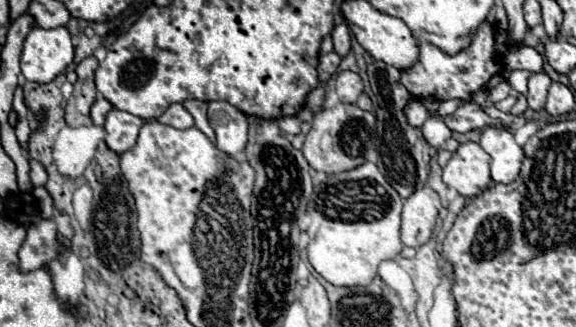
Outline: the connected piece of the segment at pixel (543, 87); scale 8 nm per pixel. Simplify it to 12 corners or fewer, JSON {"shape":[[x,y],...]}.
{"shape":[[545,73],[529,79],[527,103],[533,111],[545,107],[551,79]]}

